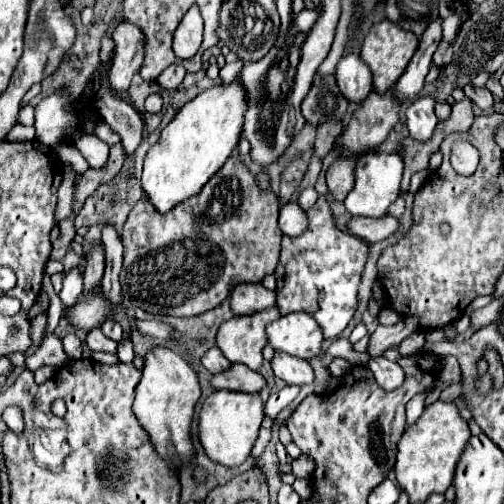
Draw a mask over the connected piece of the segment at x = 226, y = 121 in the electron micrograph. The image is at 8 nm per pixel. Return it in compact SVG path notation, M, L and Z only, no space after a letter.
M237 80L229 86L213 86L203 90L163 128L159 140L145 156L141 178L145 196L157 212L165 214L179 202L201 192L209 178L227 162L227 158L237 148L245 110L245 90Z

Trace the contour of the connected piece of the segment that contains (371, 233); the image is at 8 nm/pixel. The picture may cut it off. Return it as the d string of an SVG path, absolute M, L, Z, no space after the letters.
M353 216L351 220L347 220L347 232L351 236L357 236L361 240L367 240L371 244L385 240L387 236L395 234L397 230L397 220L391 216L385 218L361 218L361 216Z

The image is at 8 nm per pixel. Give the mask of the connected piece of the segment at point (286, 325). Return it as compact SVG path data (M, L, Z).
M293 312L281 316L277 322L271 322L267 326L267 336L275 350L303 360L311 360L321 352L321 328L317 326L315 318L309 318L305 312Z

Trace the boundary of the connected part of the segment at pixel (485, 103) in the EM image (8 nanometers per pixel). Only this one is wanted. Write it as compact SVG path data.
M467 84L463 90L465 90L465 96L467 96L467 98L469 98L473 104L477 104L479 108L493 108L495 100L493 100L491 92L489 92L485 86L475 88L475 86Z

